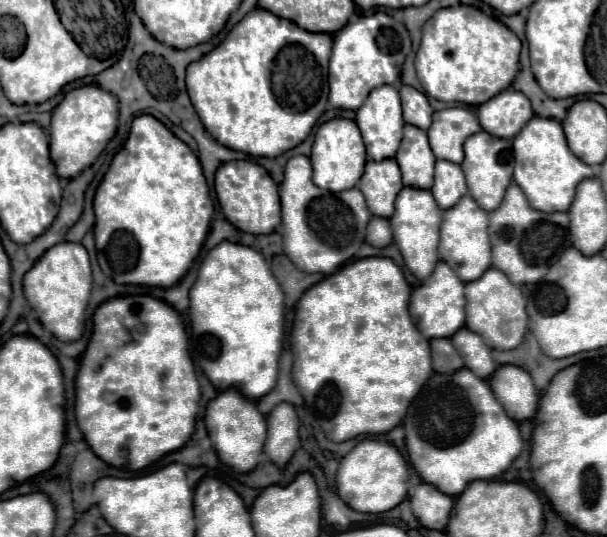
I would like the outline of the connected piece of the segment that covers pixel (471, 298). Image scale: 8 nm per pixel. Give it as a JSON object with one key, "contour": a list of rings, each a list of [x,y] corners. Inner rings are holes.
{"contour":[[[488,268],[478,280],[466,284],[466,328],[478,332],[494,350],[514,350],[528,330],[526,298],[520,286],[512,284],[498,268]]]}

